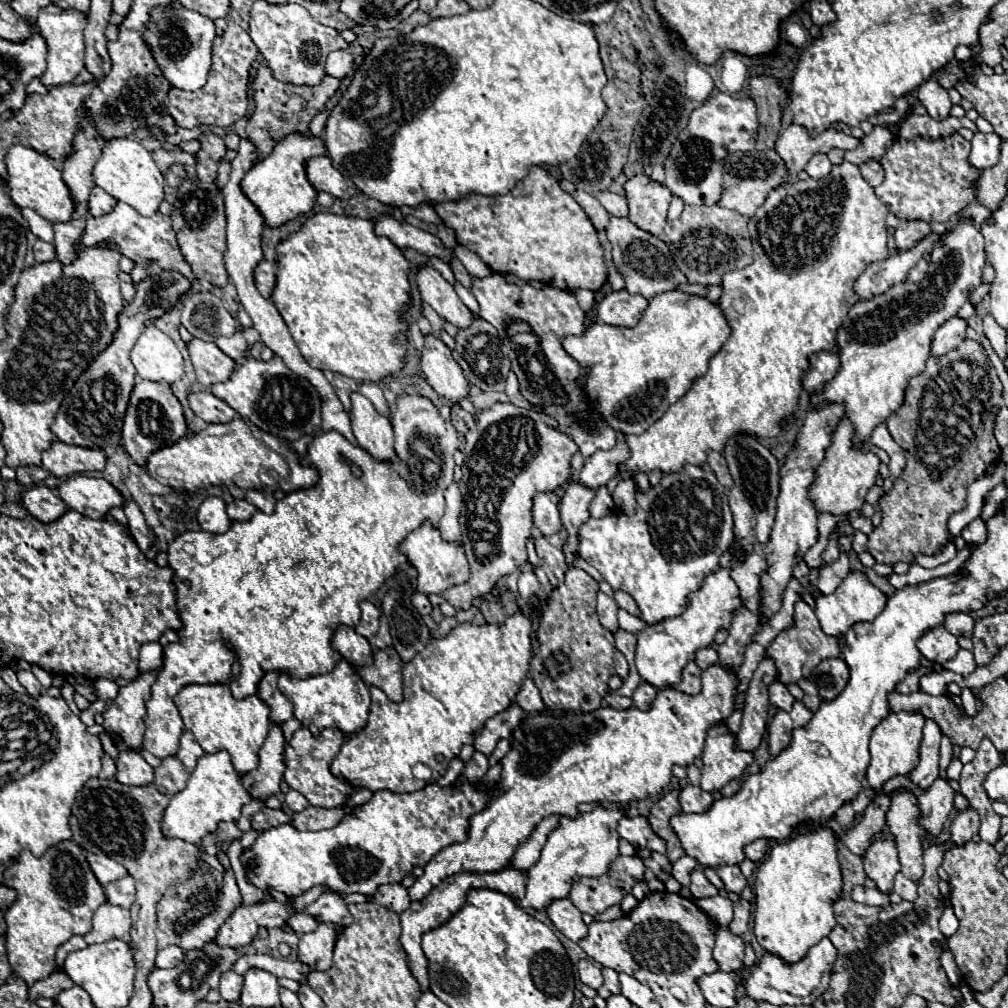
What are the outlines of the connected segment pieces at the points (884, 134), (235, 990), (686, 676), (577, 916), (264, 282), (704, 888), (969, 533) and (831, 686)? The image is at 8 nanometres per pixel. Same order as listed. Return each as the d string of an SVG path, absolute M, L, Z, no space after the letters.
M876 125L874 131L862 139L862 143L860 143L858 149L844 153L844 159L850 161L850 163L854 163L854 165L862 165L862 163L866 163L870 159L880 161L882 155L892 147L892 143L894 143L892 131L886 129L886 127Z
M232 969L226 971L224 975L220 975L220 995L222 999L226 1001L238 1001L240 999L240 993L242 993L242 985L244 985L244 977L234 973Z
M690 661L682 671L682 681L678 685L674 685L674 689L684 691L688 695L700 693L700 673L702 673L702 669L694 661Z
M558 899L550 905L548 915L556 929L564 933L570 941L578 943L588 935L588 925L582 921L582 911L570 899Z
M262 261L254 271L254 279L256 279L256 287L258 287L260 295L270 299L270 295L274 291L274 285L276 285L276 265L272 265L268 261Z
M694 869L690 875L690 893L700 899L700 897L714 897L718 895L718 889L704 877L704 873L700 869Z
M978 517L962 529L962 537L966 543L984 543L986 541L986 523Z
M840 657L818 663L810 675L810 683L818 689L820 697L826 701L832 701L834 697L838 697L840 691L846 687L848 679L850 679L848 665Z

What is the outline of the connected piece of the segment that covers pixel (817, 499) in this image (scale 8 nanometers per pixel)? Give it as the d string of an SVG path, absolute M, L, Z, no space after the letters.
M840 419L832 435L832 445L828 447L822 465L816 469L816 481L810 489L810 497L820 513L826 511L826 513L840 515L840 513L860 509L864 503L864 495L876 481L880 459L870 451L854 447L852 439L854 439L852 423L848 423L848 419Z

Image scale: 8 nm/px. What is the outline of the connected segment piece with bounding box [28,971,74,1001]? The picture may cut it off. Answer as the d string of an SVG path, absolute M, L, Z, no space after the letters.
M54 971L50 977L42 979L42 981L36 981L30 991L28 991L28 997L30 1001L36 1001L40 997L48 997L48 999L56 999L56 995L64 989L70 989L74 983L72 979L68 979L68 975L64 971Z

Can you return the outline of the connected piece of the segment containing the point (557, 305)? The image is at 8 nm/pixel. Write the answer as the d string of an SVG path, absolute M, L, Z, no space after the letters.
M492 273L490 277L484 279L474 279L472 285L472 293L480 303L480 317L486 319L490 325L494 325L500 333L500 339L504 343L504 347L508 349L508 359L512 361L512 371L518 377L520 383L520 393L524 395L524 399L532 405L532 407L544 407L544 415L552 419L552 425L568 435L580 449L580 453L584 457L594 455L598 449L612 449L616 445L616 431L612 431L612 427L608 427L608 423L600 423L600 419L596 419L596 415L592 415L592 411L588 411L588 403L584 403L584 391L580 391L580 387L576 387L576 379L580 379L580 375L584 375L584 371L580 371L580 363L576 363L566 351L564 347L560 347L560 339L564 339L564 335L582 335L584 333L584 311L580 309L576 297L572 293L566 293L562 289L556 287L546 287L544 289L534 289L532 285L510 285L500 273Z

